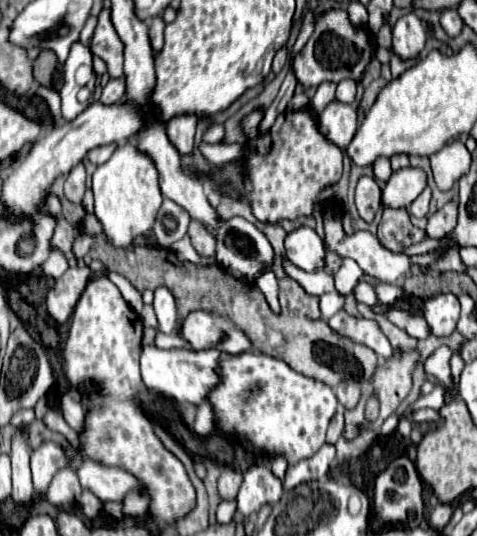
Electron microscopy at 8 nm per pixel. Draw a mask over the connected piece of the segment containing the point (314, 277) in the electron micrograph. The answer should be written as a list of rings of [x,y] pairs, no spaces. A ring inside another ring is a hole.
[[[285,261],[285,269],[287,273],[297,281],[301,283],[301,287],[309,293],[309,295],[323,295],[323,293],[331,293],[335,291],[333,287],[333,277],[329,273],[325,273],[323,269],[319,271],[313,271],[313,273],[307,273],[299,267],[293,267],[289,261]]]

